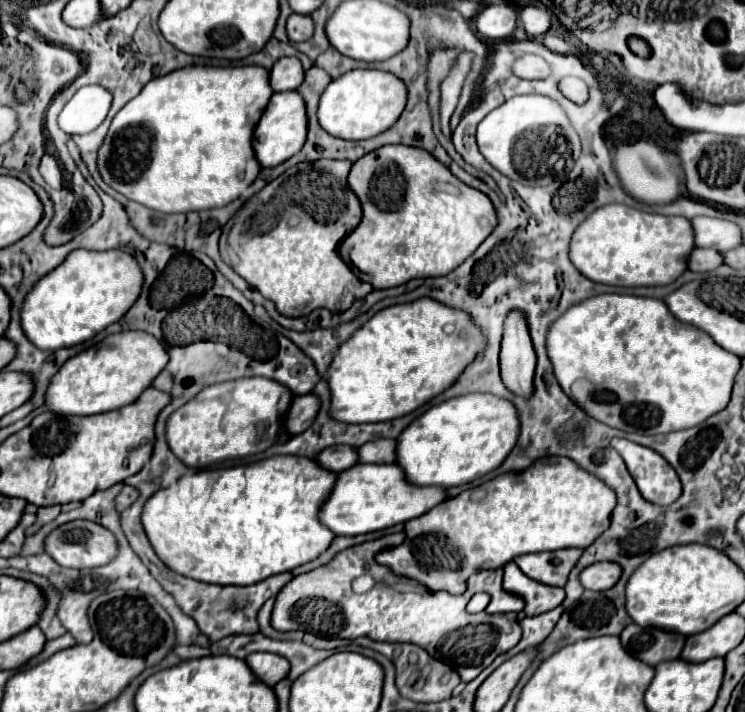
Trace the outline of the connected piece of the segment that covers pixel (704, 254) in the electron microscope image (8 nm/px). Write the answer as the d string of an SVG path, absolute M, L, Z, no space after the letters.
M693 249L689 257L689 269L697 273L707 273L723 265L723 255L717 249Z

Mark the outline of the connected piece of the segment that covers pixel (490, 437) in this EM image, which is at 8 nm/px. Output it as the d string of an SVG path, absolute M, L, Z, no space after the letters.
M491 393L453 397L425 411L401 433L401 437L397 439L397 463L405 469L407 481L413 485L443 485L443 487L465 485L497 469L517 443L517 437L519 437L519 413L511 401Z

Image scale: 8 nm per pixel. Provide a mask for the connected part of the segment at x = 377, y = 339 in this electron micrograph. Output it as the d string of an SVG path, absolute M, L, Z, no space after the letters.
M427 297L413 303L387 307L373 315L349 341L337 349L327 377L333 393L329 413L343 423L379 423L407 415L453 385L457 375L461 375L463 369L483 351L485 335L481 333L481 327L461 309L449 309L447 305Z

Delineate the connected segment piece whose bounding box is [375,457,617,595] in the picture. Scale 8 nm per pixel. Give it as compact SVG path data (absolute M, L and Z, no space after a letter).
M545 457L523 471L497 475L495 479L475 489L467 489L457 497L445 499L429 513L407 521L405 541L399 547L381 551L375 559L377 563L391 567L393 573L411 577L421 585L429 587L431 591L447 591L451 595L461 595L467 589L469 575L481 569L503 567L517 555L557 551L569 547L585 549L609 527L609 519L615 505L617 495L597 475L587 473L569 457Z

